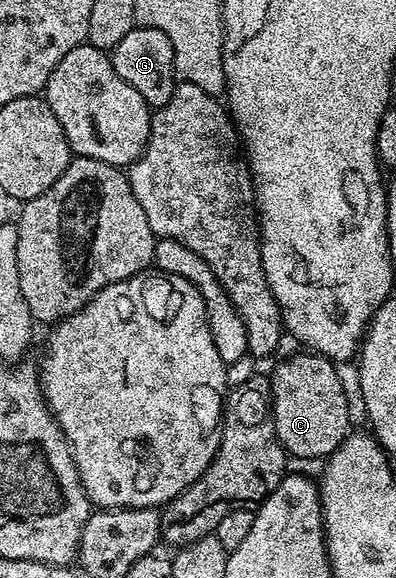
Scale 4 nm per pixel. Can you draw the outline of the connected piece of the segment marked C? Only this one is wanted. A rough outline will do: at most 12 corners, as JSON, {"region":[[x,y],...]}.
{"region":[[303,353],[269,392],[288,455],[324,459],[350,433],[335,364]]}

